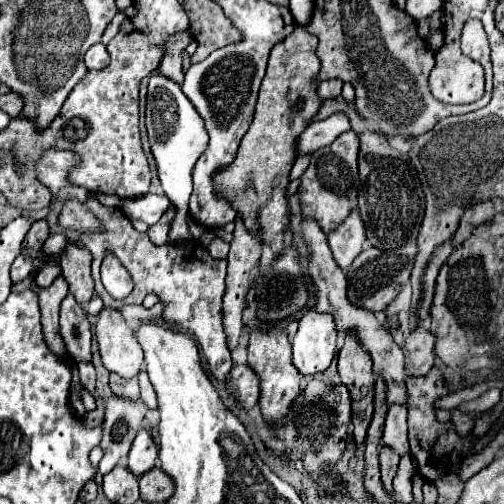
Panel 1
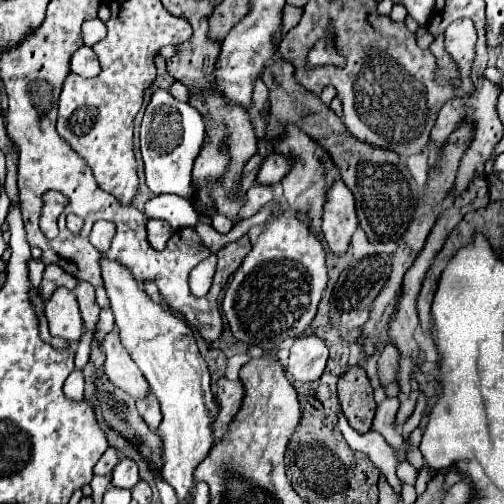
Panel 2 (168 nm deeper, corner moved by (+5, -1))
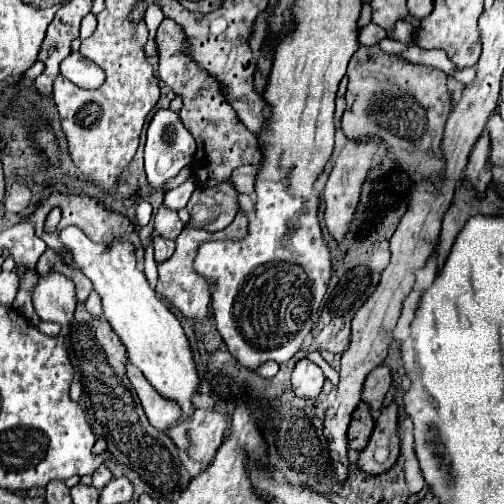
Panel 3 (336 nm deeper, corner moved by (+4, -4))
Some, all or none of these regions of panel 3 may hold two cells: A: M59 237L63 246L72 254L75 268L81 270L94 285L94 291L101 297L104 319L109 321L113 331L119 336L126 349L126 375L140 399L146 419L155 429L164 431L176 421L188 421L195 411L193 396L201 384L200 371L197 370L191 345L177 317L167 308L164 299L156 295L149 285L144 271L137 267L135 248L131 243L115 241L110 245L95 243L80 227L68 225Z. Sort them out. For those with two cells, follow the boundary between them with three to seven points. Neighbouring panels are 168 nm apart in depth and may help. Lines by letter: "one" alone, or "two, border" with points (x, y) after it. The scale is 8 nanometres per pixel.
A: two, border (126, 362), (130, 362), (158, 394), (168, 400), (172, 400), (178, 406), (182, 419)

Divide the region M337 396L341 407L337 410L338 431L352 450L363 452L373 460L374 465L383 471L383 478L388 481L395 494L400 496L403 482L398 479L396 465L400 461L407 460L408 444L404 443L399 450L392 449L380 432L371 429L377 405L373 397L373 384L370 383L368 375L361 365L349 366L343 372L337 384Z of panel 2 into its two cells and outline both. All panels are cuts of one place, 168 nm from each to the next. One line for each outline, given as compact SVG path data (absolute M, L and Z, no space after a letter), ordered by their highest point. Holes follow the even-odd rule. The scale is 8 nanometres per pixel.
M361 365L349 366L337 384L339 406L349 426L360 434L371 429L377 405L373 384Z
M341 409L337 410L337 427L342 437L356 452L363 452L366 456L373 460L383 471L383 478L388 481L395 494L401 495L403 482L398 479L396 474L396 465L400 461L407 460L406 450L408 444L397 449L392 449L380 432L370 429L366 434L360 434L349 426L346 417Z

